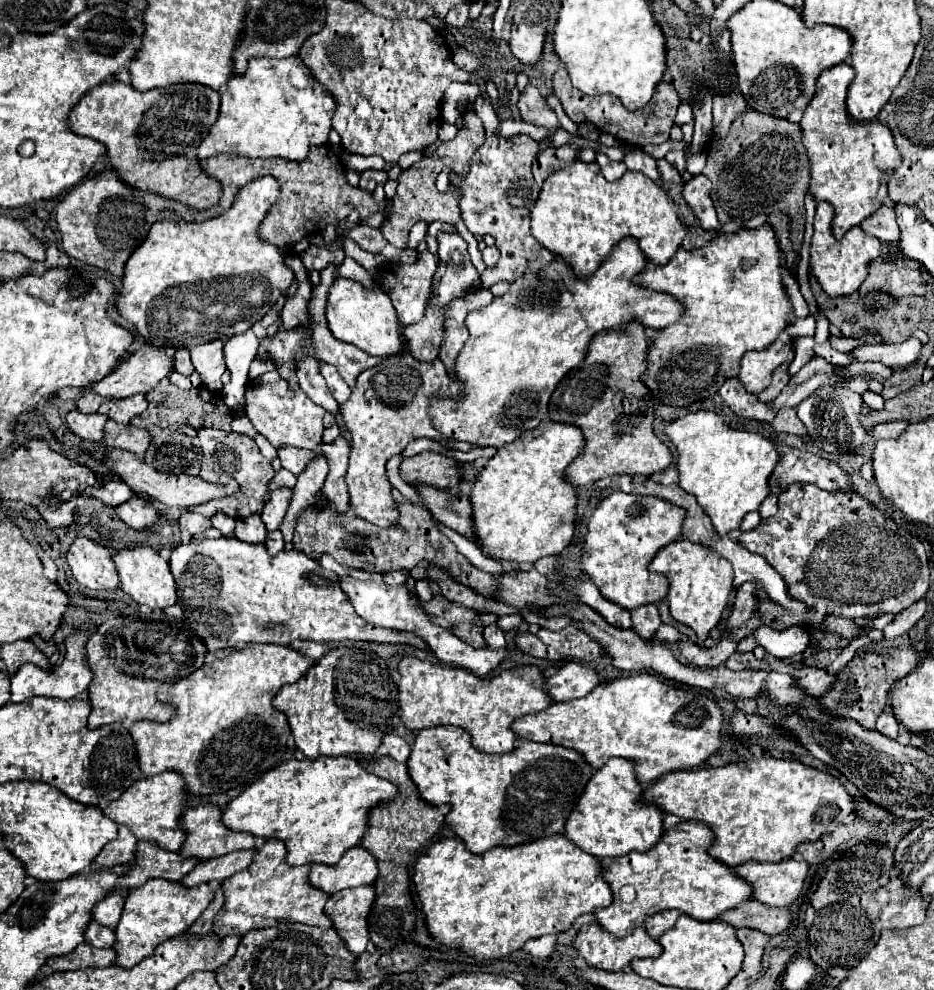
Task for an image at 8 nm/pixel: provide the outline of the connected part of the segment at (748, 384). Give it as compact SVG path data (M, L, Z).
M776 340L766 352L748 352L742 358L740 366L740 382L750 394L760 394L766 386L772 382L772 372L782 364L782 362L792 362L794 352L786 344L788 340Z

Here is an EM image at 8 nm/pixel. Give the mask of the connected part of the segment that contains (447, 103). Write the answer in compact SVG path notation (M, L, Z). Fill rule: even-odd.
M454 82L446 90L442 104L442 117L447 123L454 124L463 115L463 105L473 104L481 96L477 84Z

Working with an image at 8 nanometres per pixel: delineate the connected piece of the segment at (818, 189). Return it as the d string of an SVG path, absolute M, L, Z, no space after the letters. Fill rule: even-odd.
M840 62L832 68L828 68L826 72L822 72L822 76L818 78L818 94L806 106L804 116L800 120L806 152L810 156L810 176L812 176L810 192L816 196L816 200L826 200L834 206L836 216L832 222L832 230L838 240L852 226L858 226L864 218L872 216L882 206L882 202L888 198L888 180L894 174L894 170L898 168L898 164L902 164L902 154L900 154L900 150L894 142L894 134L890 132L888 126L880 124L878 120L858 122L848 114L846 92L848 92L848 86L852 84L852 80L854 80L854 68L846 62Z

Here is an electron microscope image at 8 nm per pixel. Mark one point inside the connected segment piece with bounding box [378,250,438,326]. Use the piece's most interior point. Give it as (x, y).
(410, 287)

